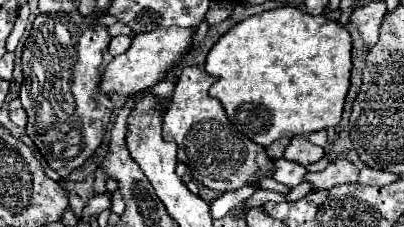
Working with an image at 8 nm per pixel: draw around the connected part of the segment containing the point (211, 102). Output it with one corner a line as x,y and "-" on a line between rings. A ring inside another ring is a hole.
199,66
183,68
163,116
163,138
177,142
177,158
187,166
193,180
205,188
225,194
249,184
259,186
261,178
273,174
273,160
267,156
265,146
259,146
243,136
225,116
223,104
209,96
209,88
215,80
215,76
207,74

